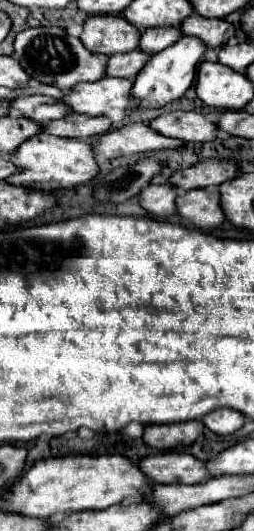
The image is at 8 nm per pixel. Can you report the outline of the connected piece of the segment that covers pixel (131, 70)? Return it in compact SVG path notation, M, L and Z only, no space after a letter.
M134 49L130 53L120 53L120 55L112 55L110 63L106 67L106 75L112 77L126 77L126 79L134 79L142 67L148 63L150 55L142 49Z

